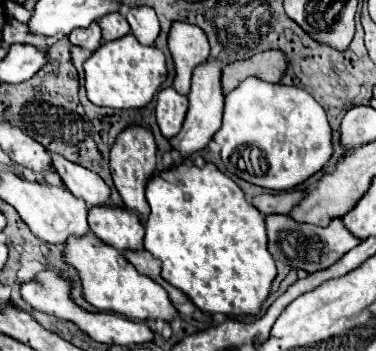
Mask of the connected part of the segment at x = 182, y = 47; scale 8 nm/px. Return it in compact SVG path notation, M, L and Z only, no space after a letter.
M174 21L168 33L168 49L176 69L174 87L178 89L178 93L186 95L190 89L190 77L194 67L210 57L206 33L198 25Z

